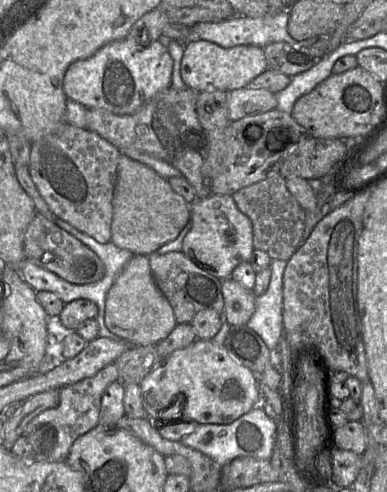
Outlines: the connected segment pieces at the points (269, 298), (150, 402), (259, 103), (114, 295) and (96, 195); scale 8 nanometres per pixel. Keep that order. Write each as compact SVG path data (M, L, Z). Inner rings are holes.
M271 260L271 278L266 292L255 301L255 311L246 325L256 332L269 350L277 348L283 333L282 280L287 261Z
M197 339L190 346L176 350L150 370L139 384L147 418L160 420L193 420L199 424L230 424L261 403L259 377L234 360L224 345Z
M247 86L228 92L227 107L230 122L268 112L276 106L276 94L264 88Z
M134 255L117 275L106 295L104 321L110 332L133 345L155 345L177 325L169 301L153 278L148 256Z
M61 123L42 139L31 143L28 162L29 174L49 209L61 220L94 238L101 244L111 241L113 218L112 198L117 179L120 151L110 142L88 129Z

